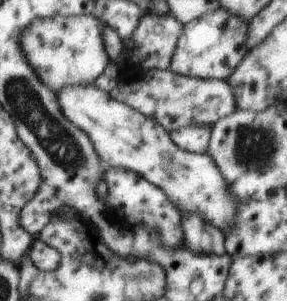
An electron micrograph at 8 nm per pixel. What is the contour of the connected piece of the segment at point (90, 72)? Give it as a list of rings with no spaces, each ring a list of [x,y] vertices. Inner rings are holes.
[[[56,16],[53,18],[37,18],[33,20],[19,36],[19,48],[25,52],[25,58],[29,62],[29,66],[35,70],[35,74],[39,76],[39,80],[48,86],[54,93],[59,92],[65,86],[85,86],[85,84],[93,84],[98,76],[103,74],[110,58],[105,50],[105,42],[103,42],[103,30],[105,30],[105,22],[101,22],[95,16]]]

